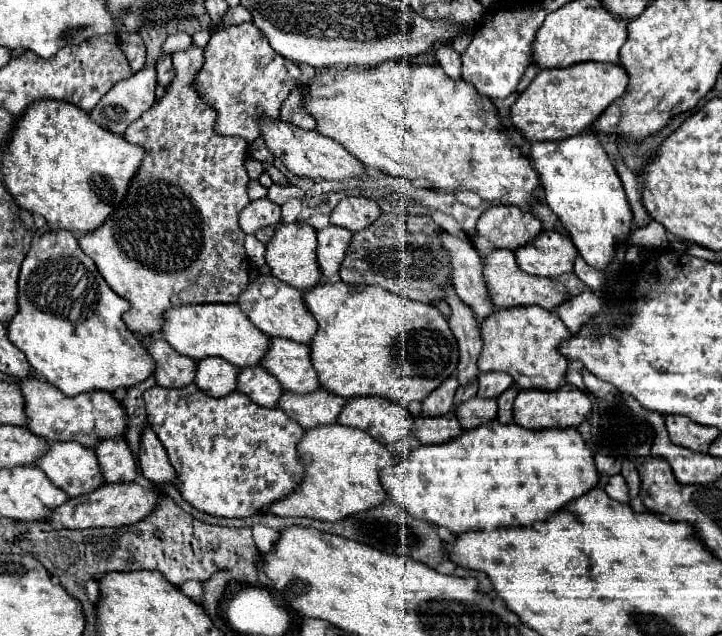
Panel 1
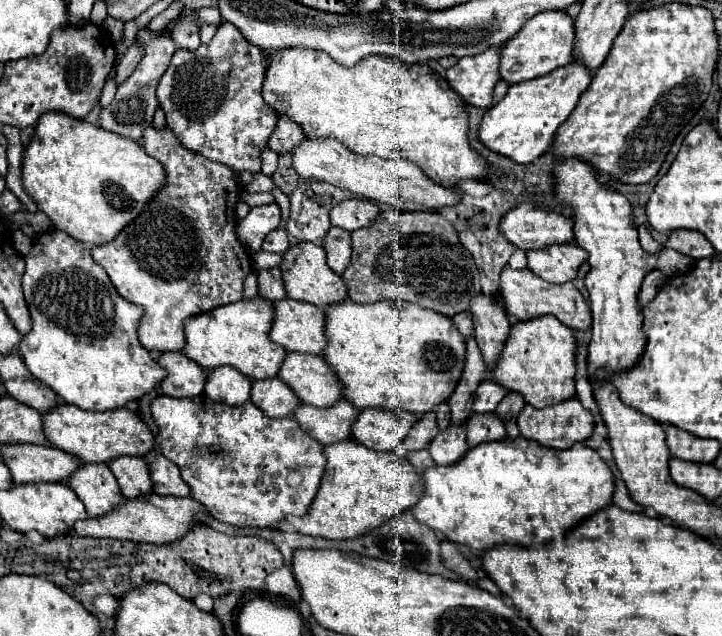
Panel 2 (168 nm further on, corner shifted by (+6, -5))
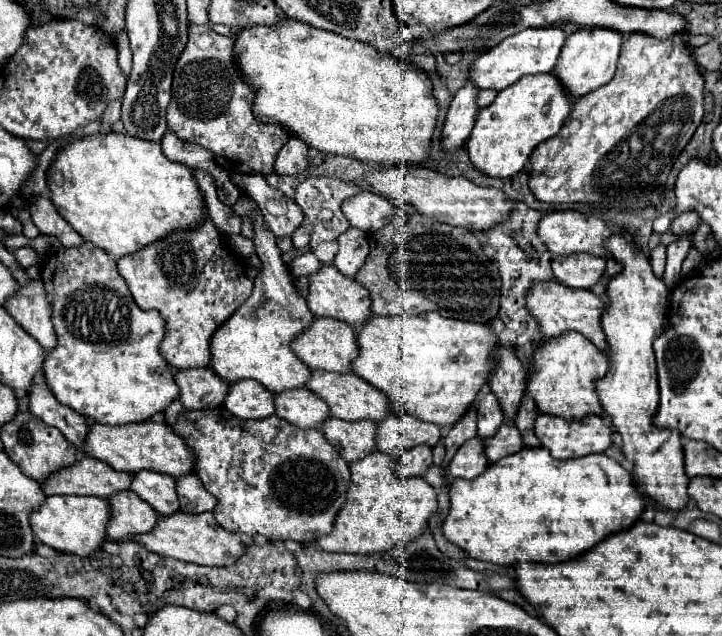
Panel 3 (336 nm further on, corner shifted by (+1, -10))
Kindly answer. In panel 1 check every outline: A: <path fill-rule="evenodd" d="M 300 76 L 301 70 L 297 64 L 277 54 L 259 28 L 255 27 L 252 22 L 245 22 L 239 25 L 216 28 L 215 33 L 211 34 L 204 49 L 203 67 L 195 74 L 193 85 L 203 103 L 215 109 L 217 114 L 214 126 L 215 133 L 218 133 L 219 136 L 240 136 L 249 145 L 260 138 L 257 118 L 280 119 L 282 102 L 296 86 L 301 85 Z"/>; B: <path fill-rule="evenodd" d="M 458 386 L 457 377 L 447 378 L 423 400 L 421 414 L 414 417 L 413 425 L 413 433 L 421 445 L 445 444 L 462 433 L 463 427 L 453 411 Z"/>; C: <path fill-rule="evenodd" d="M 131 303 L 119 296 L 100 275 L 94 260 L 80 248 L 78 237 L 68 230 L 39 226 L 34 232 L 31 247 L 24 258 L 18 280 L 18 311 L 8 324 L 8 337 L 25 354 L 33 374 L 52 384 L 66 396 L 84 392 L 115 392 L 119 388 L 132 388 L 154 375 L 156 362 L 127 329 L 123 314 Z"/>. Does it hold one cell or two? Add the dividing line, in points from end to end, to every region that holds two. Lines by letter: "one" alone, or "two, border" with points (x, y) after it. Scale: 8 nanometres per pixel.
A: one
B: two, border (452, 410), (436, 416), (420, 415)
C: one

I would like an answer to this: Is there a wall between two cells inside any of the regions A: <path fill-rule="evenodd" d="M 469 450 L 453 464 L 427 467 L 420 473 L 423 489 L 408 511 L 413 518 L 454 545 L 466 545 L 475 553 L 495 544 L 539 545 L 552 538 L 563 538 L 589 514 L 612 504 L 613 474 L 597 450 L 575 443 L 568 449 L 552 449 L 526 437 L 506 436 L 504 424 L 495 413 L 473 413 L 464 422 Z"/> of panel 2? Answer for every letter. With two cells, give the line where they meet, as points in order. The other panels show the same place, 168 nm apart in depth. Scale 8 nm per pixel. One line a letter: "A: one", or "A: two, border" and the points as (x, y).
A: two, border (505, 436), (496, 440), (484, 440), (469, 447)

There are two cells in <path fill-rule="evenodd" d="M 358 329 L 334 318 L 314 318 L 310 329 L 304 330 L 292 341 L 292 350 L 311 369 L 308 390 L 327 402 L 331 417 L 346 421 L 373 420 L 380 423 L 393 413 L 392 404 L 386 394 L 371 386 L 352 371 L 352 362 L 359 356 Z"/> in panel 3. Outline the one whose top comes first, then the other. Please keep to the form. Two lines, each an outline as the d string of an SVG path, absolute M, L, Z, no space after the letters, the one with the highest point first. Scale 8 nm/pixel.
M314 318L310 329L304 330L300 336L292 341L292 350L298 358L311 370L322 370L339 374L349 374L352 362L359 356L358 329L346 322L334 318Z
M311 370L310 380L306 384L308 390L320 396L327 402L331 417L341 418L346 421L373 420L380 423L386 416L393 413L392 404L386 394L371 386L363 378L353 372L339 374L322 370Z

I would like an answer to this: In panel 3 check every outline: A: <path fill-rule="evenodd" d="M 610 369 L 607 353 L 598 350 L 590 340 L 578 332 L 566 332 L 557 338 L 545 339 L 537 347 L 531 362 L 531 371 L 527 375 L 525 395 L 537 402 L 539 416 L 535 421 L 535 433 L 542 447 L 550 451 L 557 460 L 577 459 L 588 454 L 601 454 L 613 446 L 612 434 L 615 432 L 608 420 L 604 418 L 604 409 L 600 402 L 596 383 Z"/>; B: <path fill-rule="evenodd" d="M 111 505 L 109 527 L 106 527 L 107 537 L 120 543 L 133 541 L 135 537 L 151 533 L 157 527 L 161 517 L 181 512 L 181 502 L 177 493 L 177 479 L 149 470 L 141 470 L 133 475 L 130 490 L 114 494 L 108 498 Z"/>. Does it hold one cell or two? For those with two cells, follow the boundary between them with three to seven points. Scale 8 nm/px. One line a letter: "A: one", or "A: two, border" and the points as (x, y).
A: two, border (539, 413), (559, 415), (568, 421), (581, 420), (590, 415), (600, 415), (603, 417)
B: two, border (130, 489), (147, 501), (161, 516)

